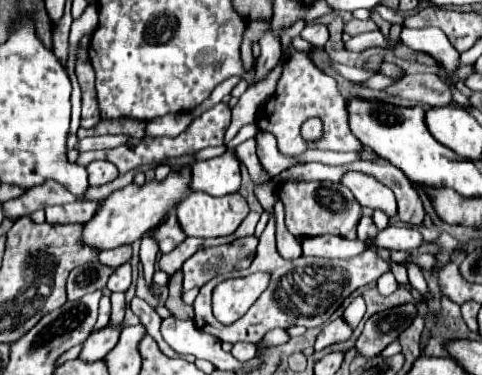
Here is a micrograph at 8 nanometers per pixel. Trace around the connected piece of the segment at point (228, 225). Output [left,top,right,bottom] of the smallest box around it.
[176,191,250,237]

